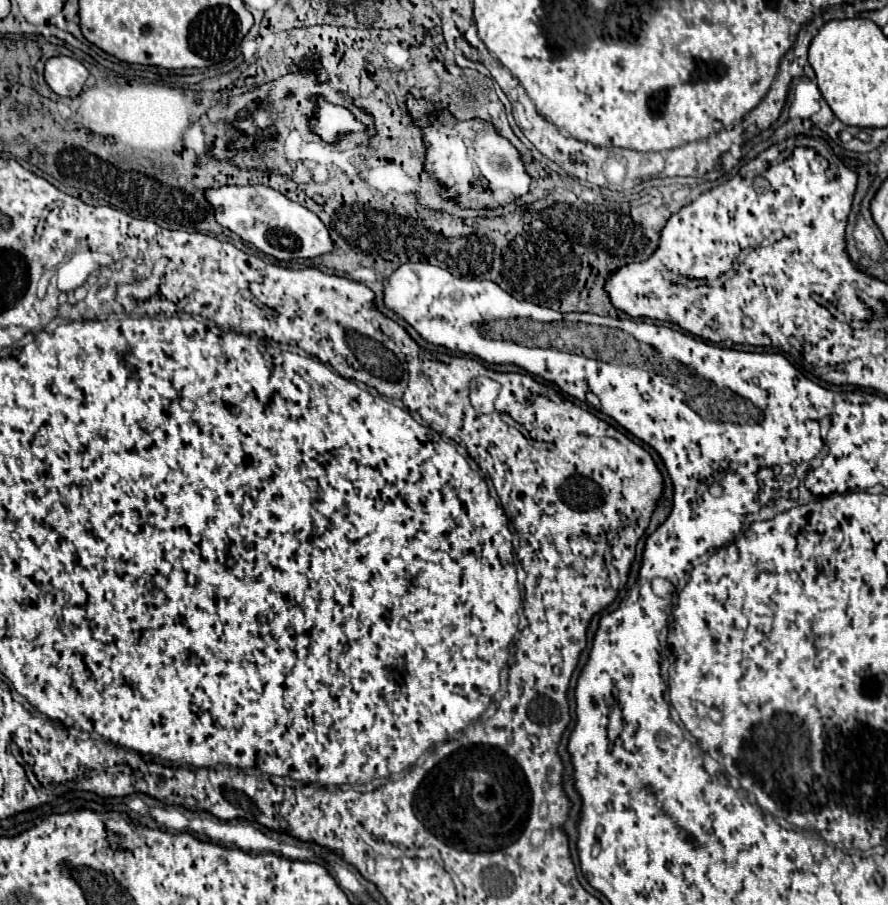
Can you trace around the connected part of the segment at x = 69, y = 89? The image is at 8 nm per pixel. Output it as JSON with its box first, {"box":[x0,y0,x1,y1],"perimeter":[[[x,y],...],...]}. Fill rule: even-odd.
{"box":[45,57,89,97],"perimeter":[[[51,57],[45,63],[45,81],[47,85],[63,97],[77,97],[83,91],[83,85],[89,77],[89,71],[83,63],[71,57]]]}

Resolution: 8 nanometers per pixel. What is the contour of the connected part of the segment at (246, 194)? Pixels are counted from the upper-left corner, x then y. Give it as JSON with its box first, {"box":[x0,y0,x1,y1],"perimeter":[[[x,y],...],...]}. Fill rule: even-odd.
{"box":[203,185,333,259],"perimeter":[[[223,185],[211,187],[203,191],[207,205],[213,209],[215,221],[233,233],[237,233],[243,241],[249,241],[263,253],[279,259],[313,259],[325,255],[333,249],[329,231],[319,221],[315,213],[305,209],[303,205],[287,199],[283,193],[265,187],[265,185]]]}

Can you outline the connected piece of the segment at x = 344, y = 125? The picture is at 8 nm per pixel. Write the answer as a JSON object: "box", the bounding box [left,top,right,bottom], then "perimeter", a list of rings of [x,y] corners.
{"box":[311,99,363,141],"perimeter":[[[319,99],[317,105],[317,119],[311,119],[315,133],[323,141],[335,141],[337,133],[349,133],[349,131],[363,131],[363,123],[355,121],[355,117],[345,107],[335,107]]]}

